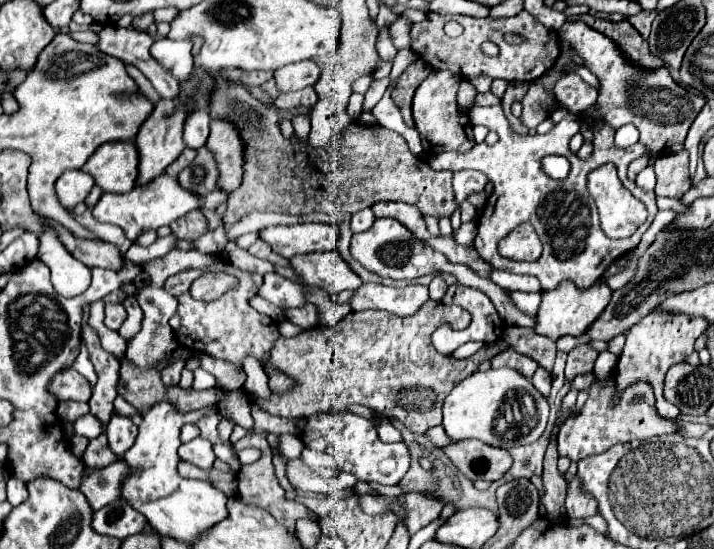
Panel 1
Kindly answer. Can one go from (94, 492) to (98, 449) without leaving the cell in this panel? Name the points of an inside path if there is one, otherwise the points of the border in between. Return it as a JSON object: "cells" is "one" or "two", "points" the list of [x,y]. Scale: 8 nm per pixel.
{"cells":"two","points":[[86,467],[92,468],[93,470],[103,469],[120,459]]}

